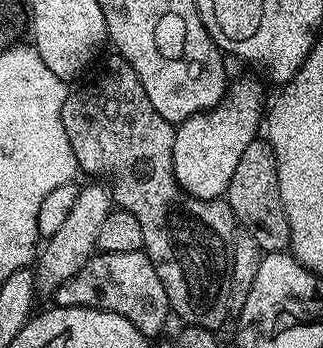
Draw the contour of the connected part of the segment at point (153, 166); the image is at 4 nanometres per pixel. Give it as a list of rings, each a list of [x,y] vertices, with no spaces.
[[[110,54],[102,69],[87,84],[80,85],[75,92],[74,89],[67,91],[62,121],[79,169],[90,175],[87,177],[105,182],[113,203],[140,222],[142,248],[152,266],[156,266],[160,282],[164,282],[164,294],[168,294],[171,313],[179,316],[183,325],[218,330],[226,320],[226,311],[232,308],[230,263],[236,227],[234,212],[225,199],[197,200],[178,185],[172,166],[175,125],[160,118],[156,106],[148,102],[148,94],[144,94],[136,70],[132,70],[122,56]]]

